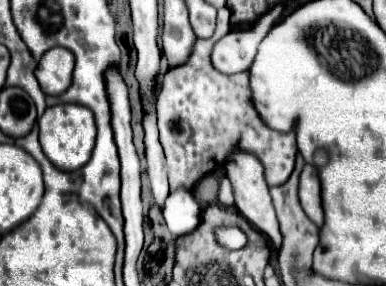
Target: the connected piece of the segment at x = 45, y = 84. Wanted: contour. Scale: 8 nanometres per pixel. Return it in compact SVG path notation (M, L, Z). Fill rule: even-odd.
M52 48L48 50L36 68L36 78L40 88L48 96L58 96L66 92L72 80L74 70L74 56L66 48Z

